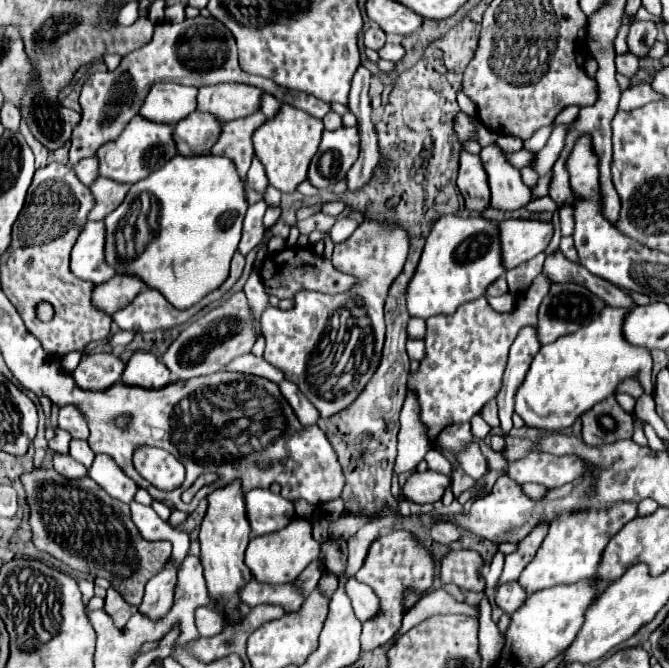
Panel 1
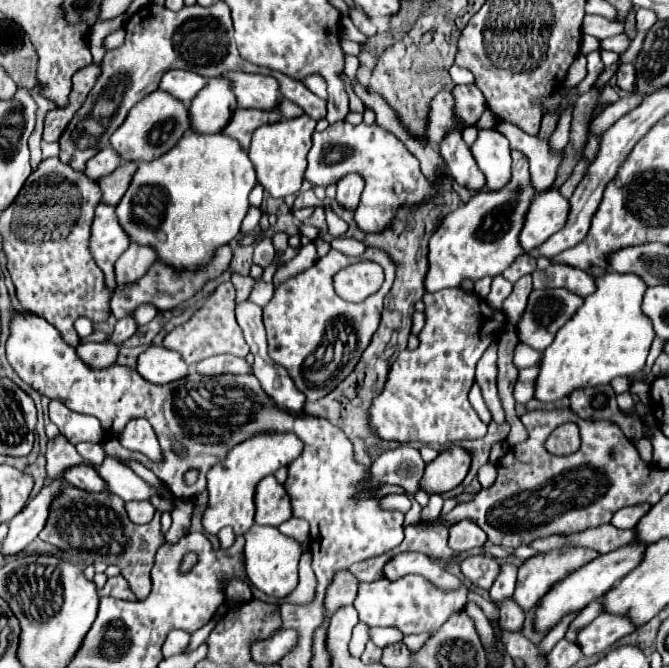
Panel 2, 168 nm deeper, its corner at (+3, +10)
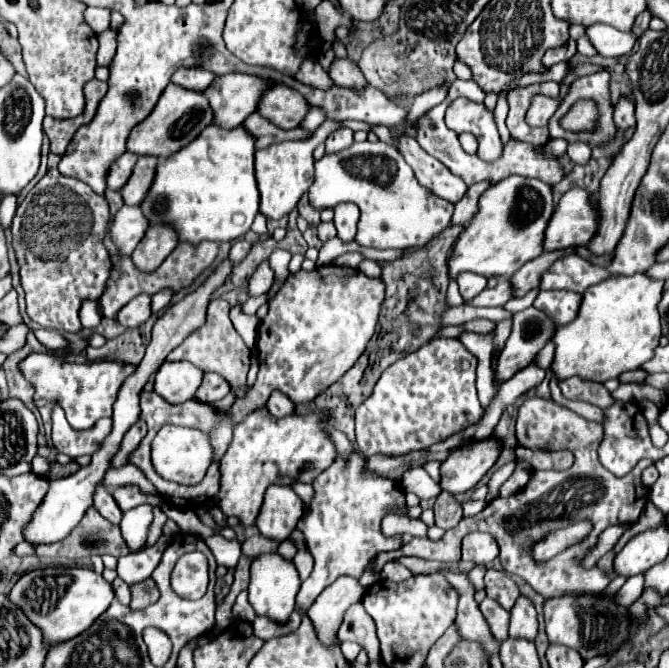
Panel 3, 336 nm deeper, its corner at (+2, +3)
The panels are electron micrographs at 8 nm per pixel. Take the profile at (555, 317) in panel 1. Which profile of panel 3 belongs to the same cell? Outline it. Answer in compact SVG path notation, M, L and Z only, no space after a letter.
M532 306L514 314L512 334L496 362L496 382L506 382L518 370L530 364L538 350L542 350L548 344L552 334L554 324L550 324L550 318L534 310Z

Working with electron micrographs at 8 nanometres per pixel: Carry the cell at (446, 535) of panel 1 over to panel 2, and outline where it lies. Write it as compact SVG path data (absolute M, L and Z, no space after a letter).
M459 521L449 527L449 547L457 553L479 547L487 541L485 531L475 521Z

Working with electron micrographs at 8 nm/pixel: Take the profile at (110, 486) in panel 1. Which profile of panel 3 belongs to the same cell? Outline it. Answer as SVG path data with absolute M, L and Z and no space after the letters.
M122 486L122 488L116 488L114 490L114 500L118 502L118 506L122 508L122 512L126 510L132 510L134 506L138 504L152 504L152 506L162 506L162 498L160 496L146 496L140 492L140 488L134 488L134 486Z

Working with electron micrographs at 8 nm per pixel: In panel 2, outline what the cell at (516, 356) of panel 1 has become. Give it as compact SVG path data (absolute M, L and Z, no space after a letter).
M525 275L525 277L521 277L521 281L517 281L513 285L511 295L503 303L503 311L507 315L507 321L513 321L513 327L517 327L517 323L521 321L521 313L527 307L529 293L531 293L531 275Z

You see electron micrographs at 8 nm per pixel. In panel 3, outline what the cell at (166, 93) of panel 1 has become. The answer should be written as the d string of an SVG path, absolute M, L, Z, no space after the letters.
M196 66L196 68L180 68L174 74L174 80L172 82L174 84L182 84L184 88L194 88L198 92L204 92L212 84L214 78L216 76L210 70Z

